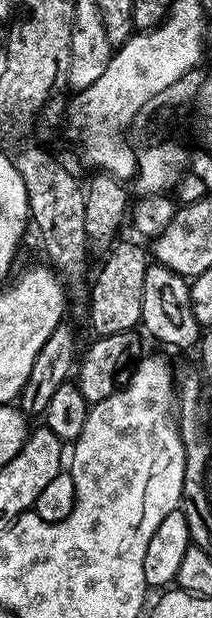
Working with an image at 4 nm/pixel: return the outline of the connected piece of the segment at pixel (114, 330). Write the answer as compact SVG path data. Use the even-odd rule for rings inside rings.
M115 240L112 248L105 254L106 262L98 269L98 274L93 274L92 284L88 289L88 306L90 305L90 325L97 336L116 335L128 333L139 328L144 307L144 275L148 264L148 253L137 245L139 242Z

